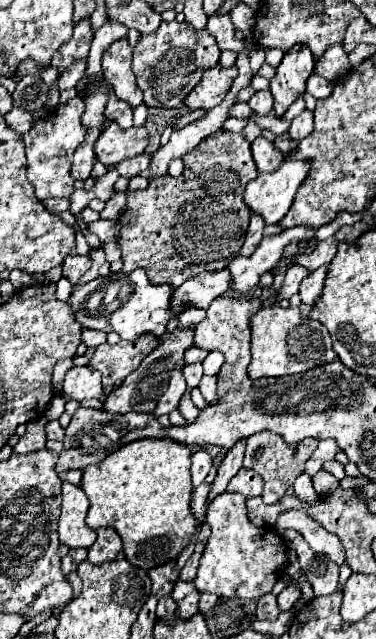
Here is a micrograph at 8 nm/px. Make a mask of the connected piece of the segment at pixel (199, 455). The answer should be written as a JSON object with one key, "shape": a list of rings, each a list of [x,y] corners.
{"shape":[[[198,449],[192,453],[192,485],[198,487],[200,483],[204,483],[204,477],[208,475],[208,471],[212,469],[212,457],[208,451],[204,449]]]}

